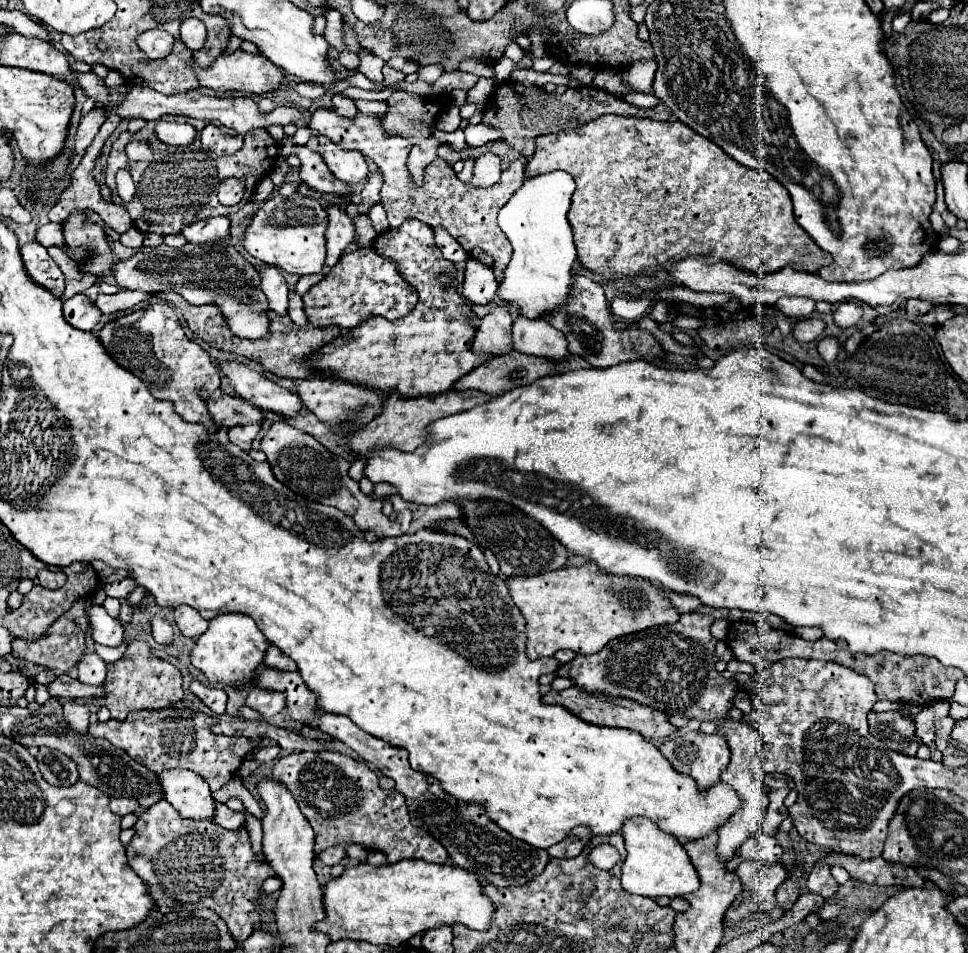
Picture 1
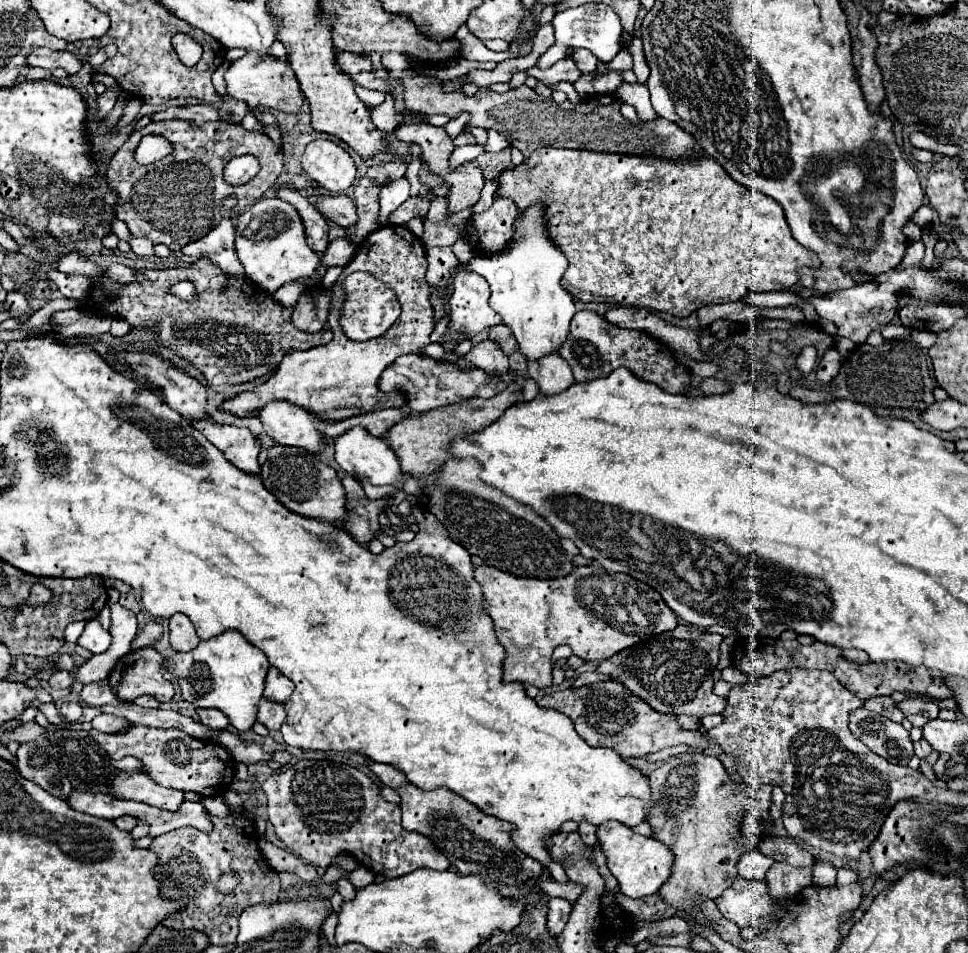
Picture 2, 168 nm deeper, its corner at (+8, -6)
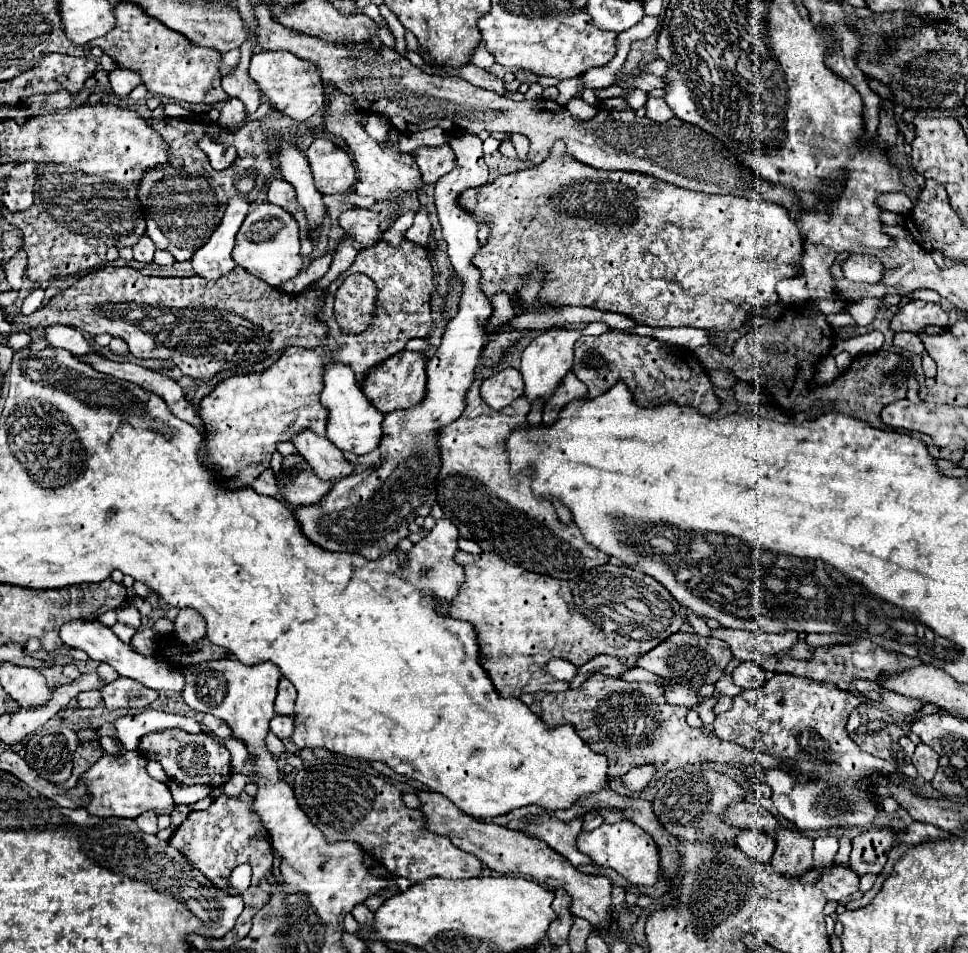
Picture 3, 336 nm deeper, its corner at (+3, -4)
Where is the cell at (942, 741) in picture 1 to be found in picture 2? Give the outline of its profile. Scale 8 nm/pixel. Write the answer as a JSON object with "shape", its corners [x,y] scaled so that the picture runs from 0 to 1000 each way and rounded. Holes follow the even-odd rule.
{"shape":[[[935,733],[929,738],[929,742],[933,744],[935,752],[943,759],[943,763],[949,763],[949,765],[954,765],[954,761],[960,759],[962,754],[966,754],[970,748],[968,738],[964,738],[964,736],[956,738],[951,733]]]}

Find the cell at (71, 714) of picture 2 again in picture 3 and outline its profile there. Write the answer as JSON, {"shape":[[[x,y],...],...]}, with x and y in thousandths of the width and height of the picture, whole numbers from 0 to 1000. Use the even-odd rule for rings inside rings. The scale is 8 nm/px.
{"shape":[[[85,725],[79,731],[79,738],[83,744],[97,744],[99,740],[105,738],[105,729],[103,729],[103,725]]]}

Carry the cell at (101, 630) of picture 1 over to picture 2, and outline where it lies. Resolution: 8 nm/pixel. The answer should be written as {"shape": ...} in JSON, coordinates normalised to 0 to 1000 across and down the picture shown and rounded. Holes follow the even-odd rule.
{"shape":[[[94,650],[94,652],[90,652],[88,662],[86,662],[86,666],[82,668],[80,675],[84,679],[92,681],[94,685],[106,685],[115,677],[115,664],[111,660],[106,660],[100,650]]]}

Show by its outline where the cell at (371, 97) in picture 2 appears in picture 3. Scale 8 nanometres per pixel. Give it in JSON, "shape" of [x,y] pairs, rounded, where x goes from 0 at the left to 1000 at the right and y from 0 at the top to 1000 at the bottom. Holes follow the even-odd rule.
{"shape":[[[380,121],[380,129],[378,129],[380,142],[384,146],[388,146],[390,150],[399,150],[399,140],[403,137],[403,129],[397,121]]]}

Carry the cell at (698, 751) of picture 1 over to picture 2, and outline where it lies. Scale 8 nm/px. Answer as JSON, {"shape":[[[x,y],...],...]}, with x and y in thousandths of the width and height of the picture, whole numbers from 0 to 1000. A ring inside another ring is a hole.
{"shape":[[[706,790],[683,801],[673,813],[673,834],[677,847],[673,849],[668,864],[677,872],[677,880],[689,887],[697,895],[695,922],[685,929],[685,945],[706,958],[724,956],[716,941],[741,943],[755,931],[761,920],[761,903],[774,891],[784,885],[786,865],[794,858],[796,824],[780,826],[780,834],[757,832],[753,813],[745,799],[728,790]],[[774,867],[784,867],[776,874]]]}

